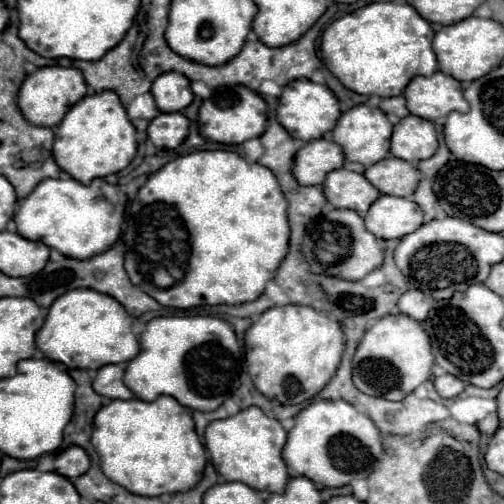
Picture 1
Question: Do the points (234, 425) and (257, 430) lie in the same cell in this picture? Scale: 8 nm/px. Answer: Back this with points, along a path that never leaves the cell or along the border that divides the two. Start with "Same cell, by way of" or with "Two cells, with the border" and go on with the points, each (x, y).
Same cell, by way of (256, 440)

